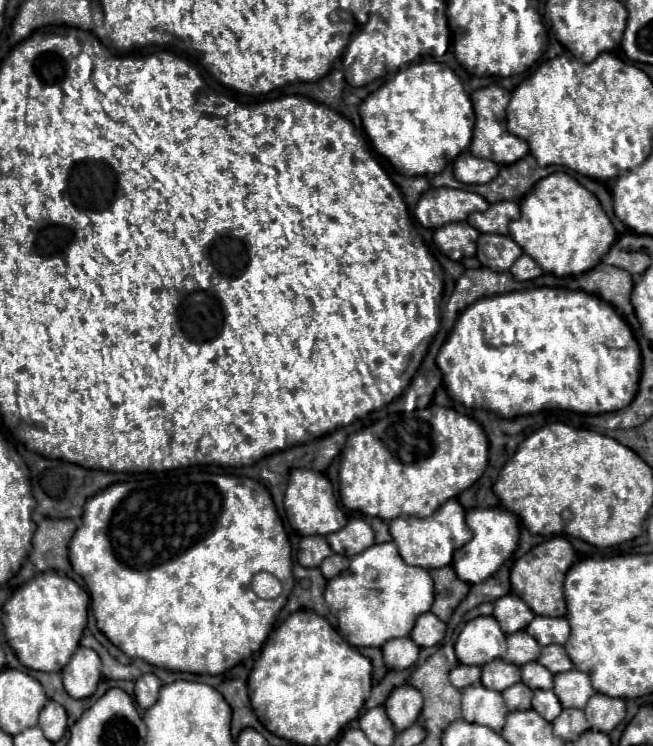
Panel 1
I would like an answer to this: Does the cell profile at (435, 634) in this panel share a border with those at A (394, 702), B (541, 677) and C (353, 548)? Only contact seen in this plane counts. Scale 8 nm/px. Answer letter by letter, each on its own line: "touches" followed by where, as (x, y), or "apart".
A: apart
B: apart
C: apart

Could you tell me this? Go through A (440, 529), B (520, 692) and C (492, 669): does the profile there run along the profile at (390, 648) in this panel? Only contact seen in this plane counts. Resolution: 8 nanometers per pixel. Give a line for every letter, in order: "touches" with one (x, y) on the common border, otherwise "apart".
A: apart
B: apart
C: apart

